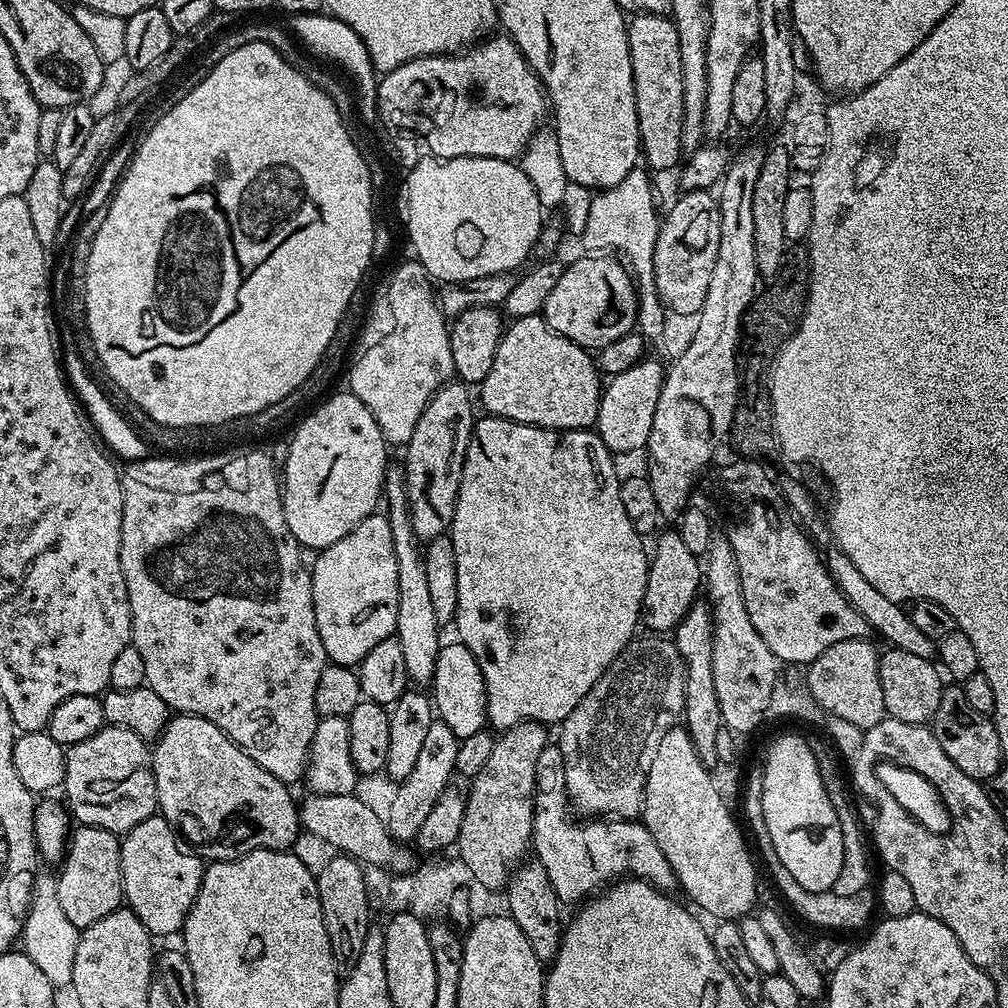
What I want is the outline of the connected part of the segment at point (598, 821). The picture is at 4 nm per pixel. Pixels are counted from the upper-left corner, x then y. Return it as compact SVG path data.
M556 746L544 748L538 757L531 851L546 866L552 889L564 906L579 905L621 878L644 880L661 890L677 887L676 875L670 862L666 862L666 854L658 850L654 834L650 834L644 823L632 818L577 818L574 815L566 790L564 759Z

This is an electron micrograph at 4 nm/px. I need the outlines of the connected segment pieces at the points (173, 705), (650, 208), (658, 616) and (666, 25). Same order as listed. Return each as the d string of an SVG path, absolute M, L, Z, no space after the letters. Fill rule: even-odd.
M264 451L261 455L244 456L244 460L236 460L232 468L224 469L218 481L209 481L212 488L206 492L206 516L192 516L192 512L202 512L198 504L202 504L196 496L168 496L168 492L157 491L156 488L145 487L138 483L129 483L127 493L122 502L122 574L126 578L126 594L130 602L132 615L132 643L136 645L138 654L142 654L142 662L146 665L145 685L162 702L166 702L173 713L186 716L206 718L206 722L214 722L218 730L227 734L234 743L262 770L270 770L274 778L289 786L305 775L308 767L308 747L314 738L314 730L321 715L316 711L314 690L318 690L318 678L322 675L324 665L329 663L326 650L322 646L322 638L318 634L318 626L314 618L314 598L312 597L312 574L309 568L302 566L298 559L298 541L290 534L290 526L286 526L284 498L282 495L282 476L278 464L271 460L271 455ZM218 506L226 506L228 510L220 516L212 518Z
M642 166L626 174L617 186L601 189L588 206L582 226L583 251L618 253L631 268L637 286L636 325L637 331L647 341L660 339L666 330L668 312L657 294L653 282L654 245L660 229L660 214L656 212L650 186L649 171Z
M661 531L655 537L656 552L651 553L648 562L648 577L646 578L646 594L644 595L644 606L642 609L642 624L645 629L656 634L668 634L679 624L680 619L690 610L692 604L697 603L696 591L702 588L702 564L694 554L690 554L689 548L682 543L679 531Z
M655 12L633 15L627 21L627 26L643 163L652 170L672 167L675 169L681 163L680 156L682 157L684 152L682 54L678 50L678 30L667 15Z

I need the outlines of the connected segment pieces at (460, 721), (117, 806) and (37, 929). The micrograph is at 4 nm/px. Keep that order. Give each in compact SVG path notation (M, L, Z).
M459 642L453 644L445 643L441 647L438 654L438 662L434 666L434 678L430 685L430 699L434 705L435 715L442 722L446 722L446 726L450 726L450 730L454 730L454 734L461 741L470 738L470 734L478 734L485 731L488 724L488 703L486 702L486 682L482 678L482 670L478 666L478 662L474 658L474 654L466 645Z
M108 724L86 742L71 745L64 761L63 799L77 825L123 834L157 811L152 753L134 730Z
M39 873L33 881L32 898L25 916L22 933L22 946L29 958L42 971L53 987L62 987L71 983L74 966L74 952L79 940L79 929L66 918L59 905L55 877Z

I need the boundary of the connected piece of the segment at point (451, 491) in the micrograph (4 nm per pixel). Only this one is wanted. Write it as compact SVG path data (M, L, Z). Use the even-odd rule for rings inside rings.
M449 382L440 387L432 395L430 402L426 402L426 410L422 410L422 418L418 418L418 426L414 426L414 434L410 434L404 452L404 485L408 495L408 509L414 526L414 534L417 540L427 542L445 535L451 529L456 499L458 498L458 486L462 482L462 466L466 462L466 450L470 446L472 437L472 404L474 408L474 396L470 393L469 385L463 382Z

